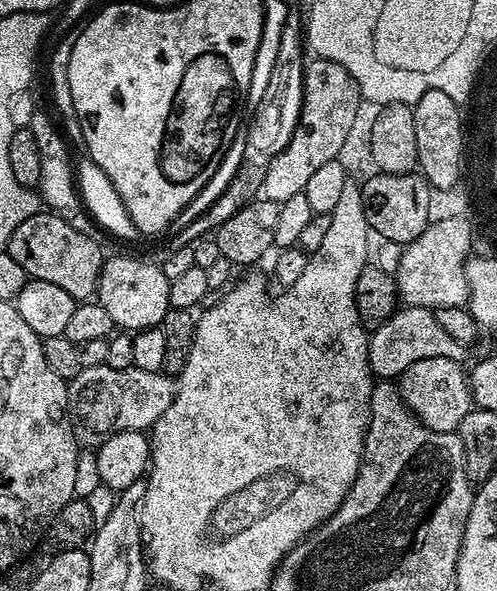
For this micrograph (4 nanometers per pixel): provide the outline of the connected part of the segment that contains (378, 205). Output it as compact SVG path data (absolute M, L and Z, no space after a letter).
M406 172L404 174L376 173L366 183L363 182L362 199L365 201L365 217L367 226L397 246L405 246L412 242L429 227L428 215L430 204L430 186L421 174Z

